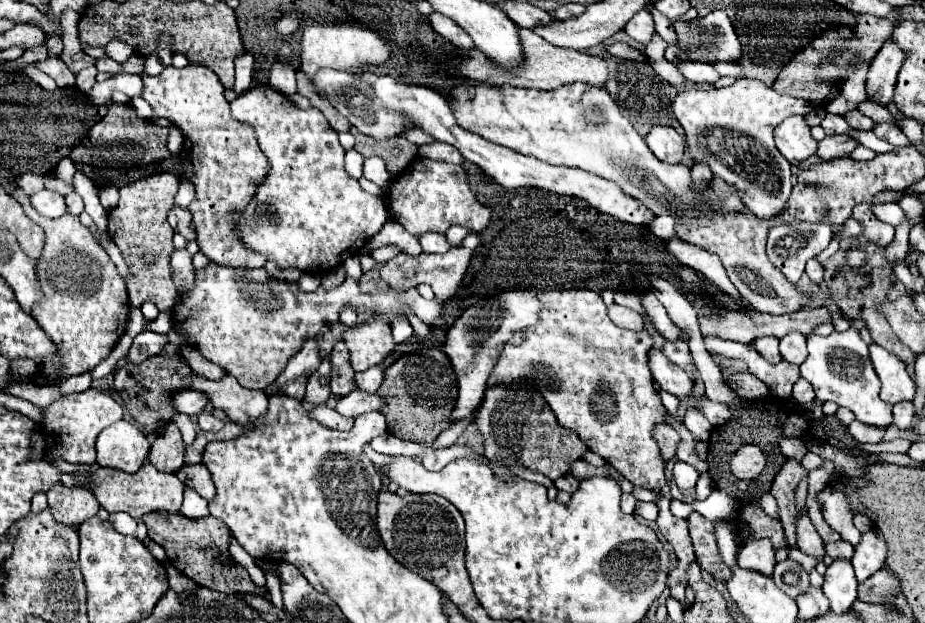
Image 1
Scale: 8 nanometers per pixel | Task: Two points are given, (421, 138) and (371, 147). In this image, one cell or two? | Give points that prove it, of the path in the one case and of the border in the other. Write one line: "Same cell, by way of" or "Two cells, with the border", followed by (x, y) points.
Two cells, with the border (402, 135), (404, 138), (406, 138), (406, 140), (409, 140), (410, 142), (417, 144), (419, 147)

